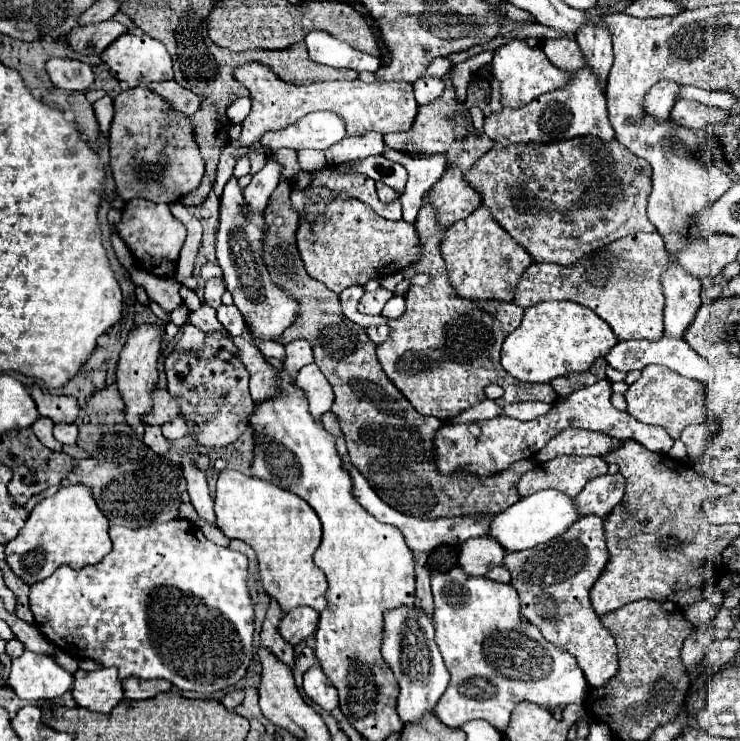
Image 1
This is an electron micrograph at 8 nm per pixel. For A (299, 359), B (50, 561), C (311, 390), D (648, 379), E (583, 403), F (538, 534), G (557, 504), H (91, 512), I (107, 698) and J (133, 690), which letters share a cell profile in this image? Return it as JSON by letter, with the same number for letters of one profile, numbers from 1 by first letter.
{"A":1,"B":2,"C":3,"D":4,"E":5,"F":6,"G":6,"H":2,"I":7,"J":8}

